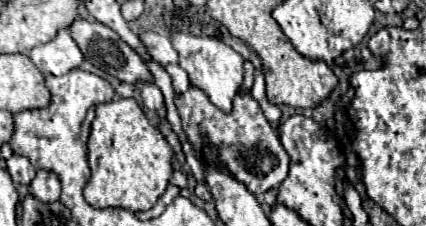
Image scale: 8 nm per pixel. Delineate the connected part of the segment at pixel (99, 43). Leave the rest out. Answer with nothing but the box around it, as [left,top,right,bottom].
[68,19,154,85]

